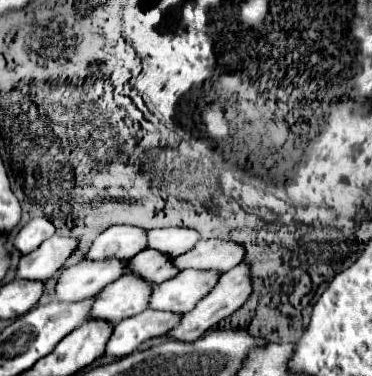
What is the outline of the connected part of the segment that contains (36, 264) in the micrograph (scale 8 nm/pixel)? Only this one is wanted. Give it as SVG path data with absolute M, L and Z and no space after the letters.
M51 236L35 252L25 254L17 268L17 278L25 280L49 280L59 274L67 258L77 250L77 238Z

